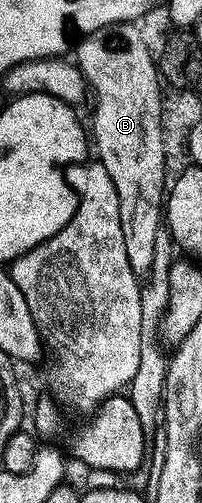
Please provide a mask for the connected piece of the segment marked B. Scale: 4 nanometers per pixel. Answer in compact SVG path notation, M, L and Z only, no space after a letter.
M124 23L122 25L106 25L103 29L98 29L92 33L86 34L76 44L74 64L79 66L79 70L86 79L90 92L95 97L95 114L91 117L91 125L89 124L89 133L93 138L93 149L97 152L97 159L105 167L105 171L109 171L109 179L113 179L113 187L117 187L117 207L121 207L121 236L125 239L125 255L129 255L129 267L133 267L136 275L150 274L155 267L155 248L157 247L157 233L165 221L165 196L167 193L167 172L164 161L164 131L162 129L162 105L165 96L164 90L159 90L161 86L161 74L157 68L156 58L153 56L152 46L143 38L143 33L139 30L140 26L135 23Z

